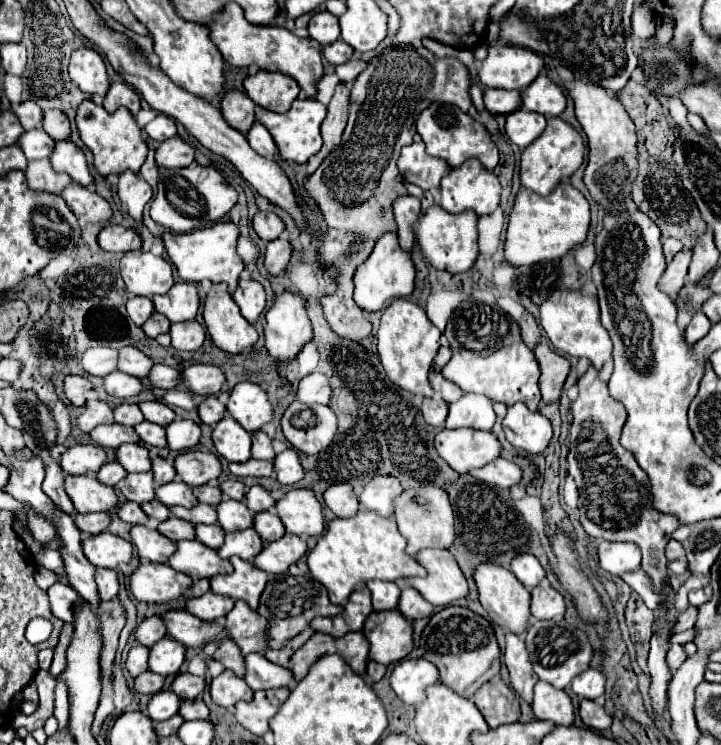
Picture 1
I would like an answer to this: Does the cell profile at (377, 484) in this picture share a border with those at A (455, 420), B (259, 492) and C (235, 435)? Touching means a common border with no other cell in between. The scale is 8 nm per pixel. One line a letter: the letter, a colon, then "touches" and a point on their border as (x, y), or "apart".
A: apart
B: apart
C: apart

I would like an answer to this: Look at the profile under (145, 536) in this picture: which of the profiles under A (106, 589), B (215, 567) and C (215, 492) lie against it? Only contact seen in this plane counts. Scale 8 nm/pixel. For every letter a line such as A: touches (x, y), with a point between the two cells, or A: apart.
A: apart
B: touches (173, 553)
C: apart

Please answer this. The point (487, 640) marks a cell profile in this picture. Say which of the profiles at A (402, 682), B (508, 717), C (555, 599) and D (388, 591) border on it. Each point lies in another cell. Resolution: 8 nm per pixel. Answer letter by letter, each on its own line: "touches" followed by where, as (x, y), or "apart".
A: touches (433, 664)
B: touches (484, 682)
C: apart
D: apart

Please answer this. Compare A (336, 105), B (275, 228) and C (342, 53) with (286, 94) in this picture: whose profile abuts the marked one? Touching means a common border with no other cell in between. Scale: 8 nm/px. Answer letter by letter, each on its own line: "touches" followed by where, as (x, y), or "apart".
A: apart
B: apart
C: apart

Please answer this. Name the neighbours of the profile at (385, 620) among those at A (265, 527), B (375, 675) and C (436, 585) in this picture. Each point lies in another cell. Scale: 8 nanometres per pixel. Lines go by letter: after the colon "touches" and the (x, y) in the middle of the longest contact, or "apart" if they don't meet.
A: apart
B: touches (378, 661)
C: apart

